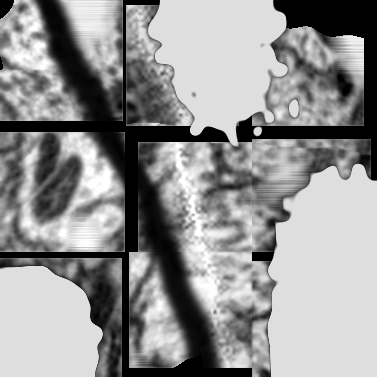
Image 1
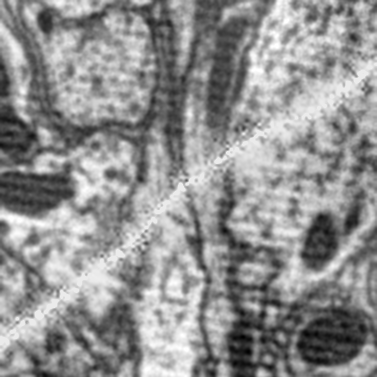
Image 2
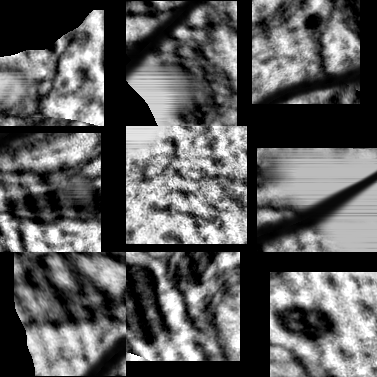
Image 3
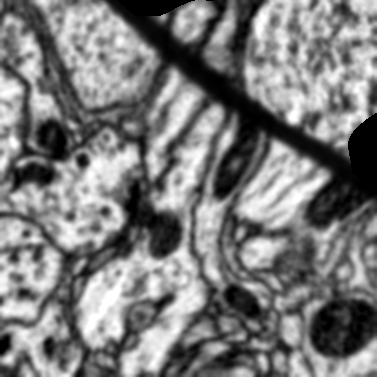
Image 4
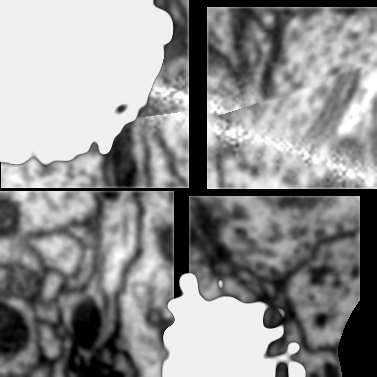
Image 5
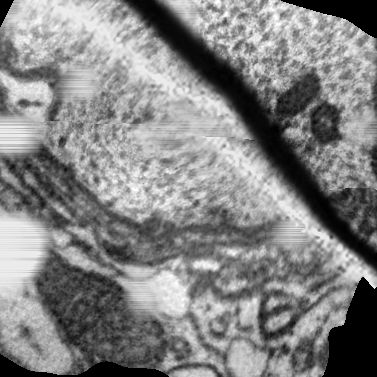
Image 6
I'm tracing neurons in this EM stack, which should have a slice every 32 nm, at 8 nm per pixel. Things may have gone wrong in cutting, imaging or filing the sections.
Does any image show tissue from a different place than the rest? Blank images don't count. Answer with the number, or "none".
6

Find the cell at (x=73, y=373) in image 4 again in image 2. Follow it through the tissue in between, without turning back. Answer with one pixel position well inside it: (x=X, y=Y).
(x=68, y=366)

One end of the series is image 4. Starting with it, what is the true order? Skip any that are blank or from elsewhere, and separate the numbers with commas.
4, 5, 1, 2, 3

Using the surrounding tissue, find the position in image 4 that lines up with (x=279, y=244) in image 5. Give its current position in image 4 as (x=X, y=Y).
(x=72, y=222)

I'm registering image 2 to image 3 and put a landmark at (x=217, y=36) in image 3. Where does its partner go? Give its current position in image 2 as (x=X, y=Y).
(x=271, y=296)

